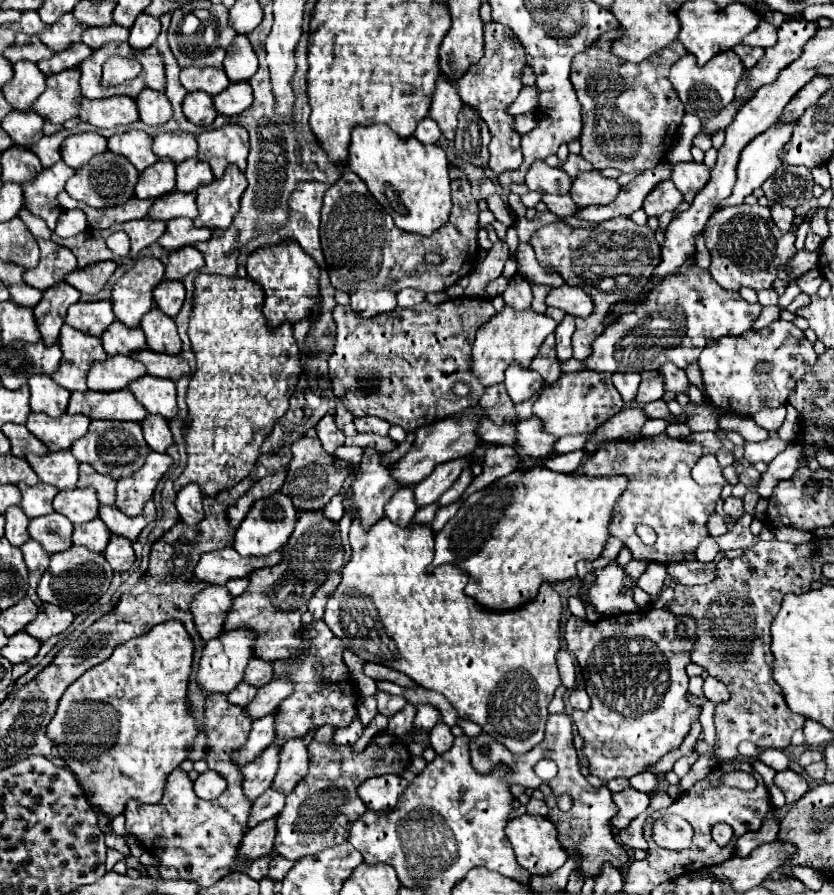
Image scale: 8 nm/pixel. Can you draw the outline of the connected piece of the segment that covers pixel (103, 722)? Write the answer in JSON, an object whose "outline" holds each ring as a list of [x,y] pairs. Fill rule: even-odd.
{"outline":[[[170,620],[168,624],[158,624],[152,632],[114,648],[108,660],[84,672],[60,698],[56,716],[48,724],[48,736],[58,746],[56,756],[64,758],[64,768],[76,774],[90,804],[110,818],[122,814],[126,802],[132,798],[146,804],[158,804],[168,774],[188,758],[190,746],[198,736],[194,710],[186,698],[192,656],[194,642],[186,628],[178,620]]]}

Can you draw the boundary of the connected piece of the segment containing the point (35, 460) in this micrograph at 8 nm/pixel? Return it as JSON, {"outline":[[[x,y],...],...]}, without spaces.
{"outline":[[[70,450],[56,452],[56,454],[50,452],[46,456],[28,454],[26,460],[28,460],[28,464],[34,468],[34,472],[38,474],[38,478],[44,484],[52,484],[58,490],[72,490],[72,488],[76,488],[80,462],[72,456]]]}

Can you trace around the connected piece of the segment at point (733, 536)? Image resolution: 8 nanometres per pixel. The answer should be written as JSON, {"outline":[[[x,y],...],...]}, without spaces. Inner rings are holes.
{"outline":[[[744,514],[738,520],[734,532],[728,532],[728,534],[715,538],[720,551],[726,552],[732,549],[746,550],[746,548],[750,548],[754,544],[754,536],[750,532],[750,520],[752,520],[752,516]]]}

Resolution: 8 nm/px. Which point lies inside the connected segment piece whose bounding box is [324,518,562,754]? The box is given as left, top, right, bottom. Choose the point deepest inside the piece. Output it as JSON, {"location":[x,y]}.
{"location":[498,668]}

